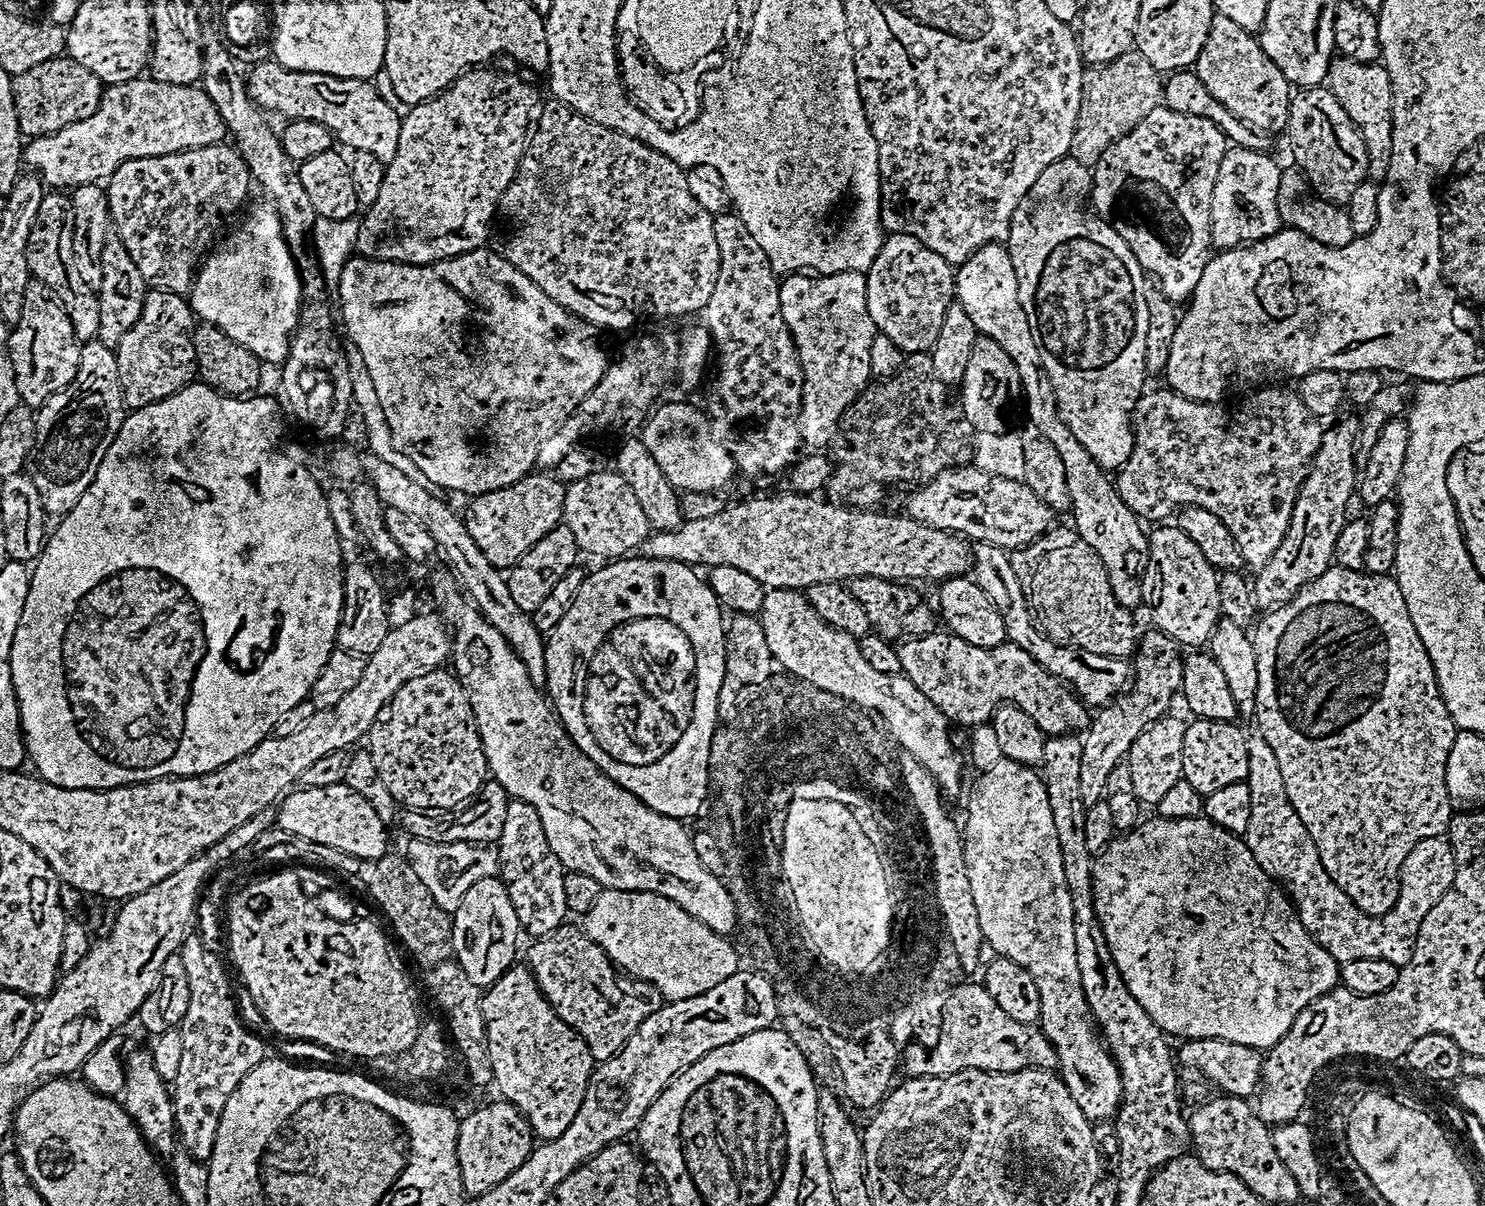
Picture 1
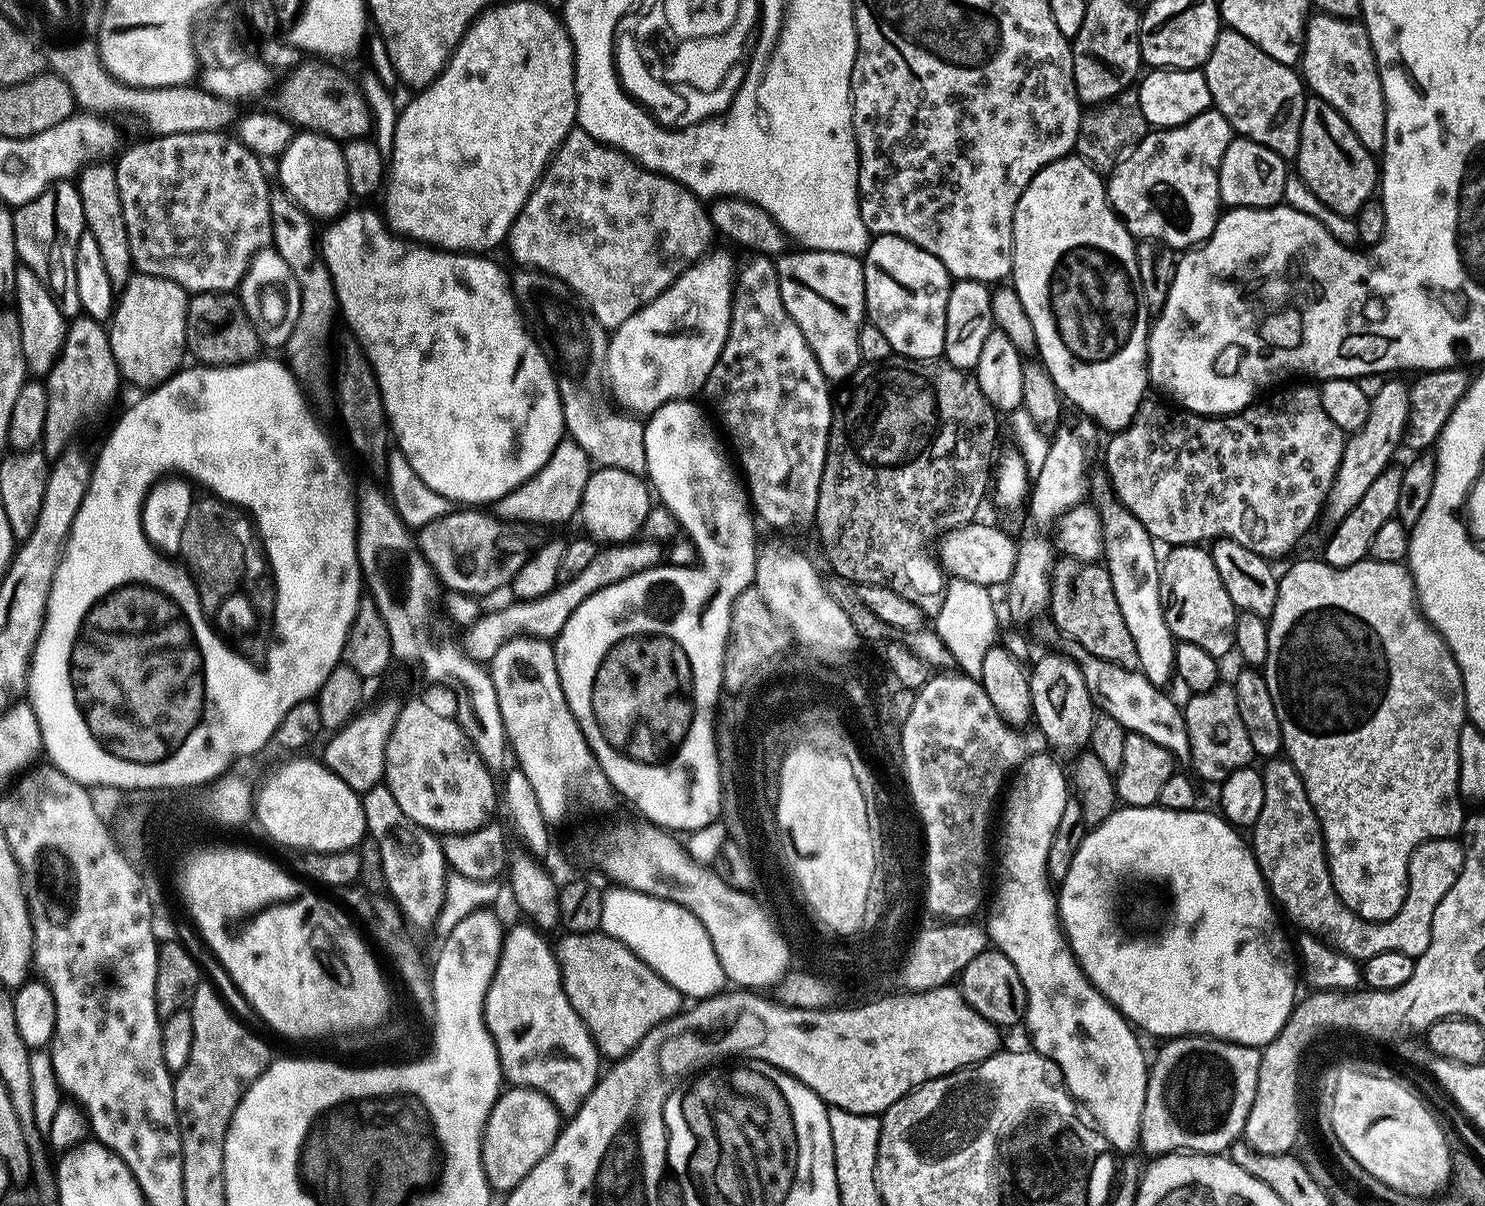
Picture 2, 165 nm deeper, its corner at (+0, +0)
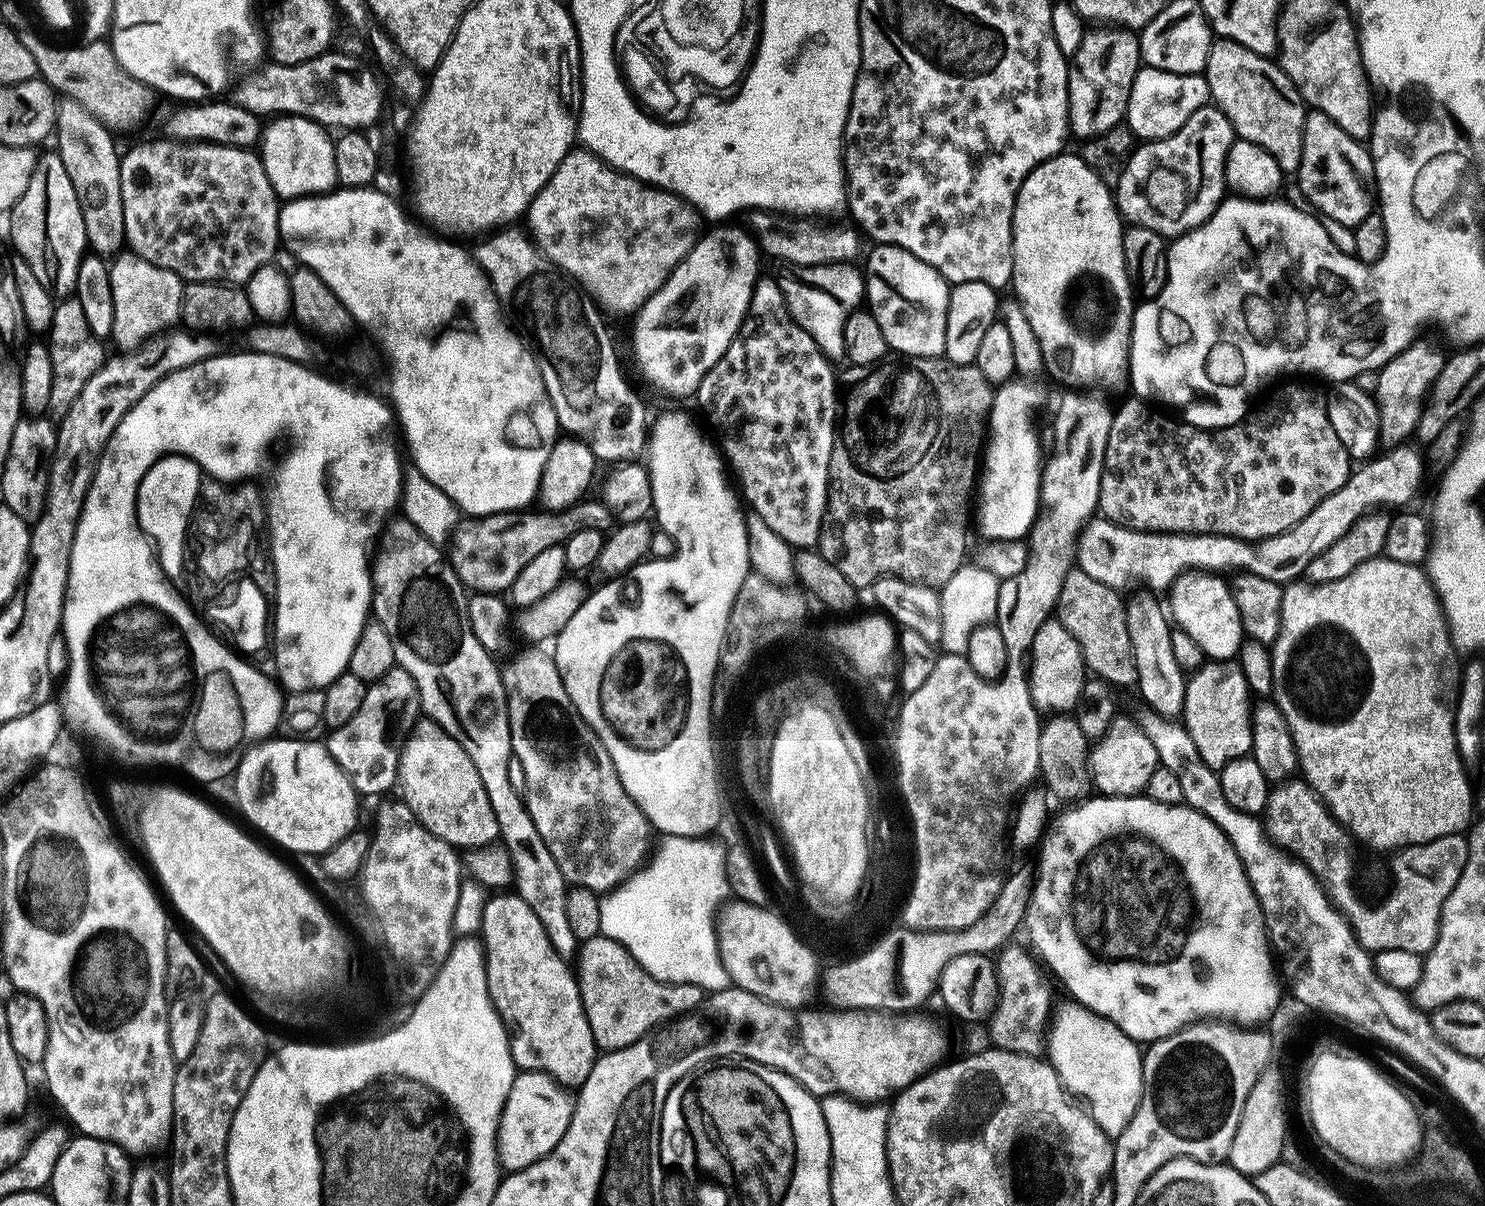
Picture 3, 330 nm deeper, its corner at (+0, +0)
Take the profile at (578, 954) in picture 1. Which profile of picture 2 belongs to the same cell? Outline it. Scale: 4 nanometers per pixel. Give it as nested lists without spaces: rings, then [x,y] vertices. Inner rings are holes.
[[[603,931],[569,932],[561,935],[560,945],[555,945],[556,960],[560,964],[560,980],[564,983],[564,993],[578,1018],[588,1028],[592,1041],[601,1057],[619,1058],[635,1050],[638,1042],[662,1022],[666,1022],[682,1008],[680,991],[660,975],[644,960],[635,956],[628,947]]]

